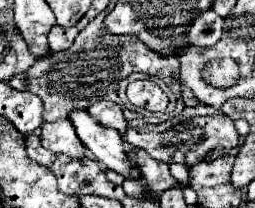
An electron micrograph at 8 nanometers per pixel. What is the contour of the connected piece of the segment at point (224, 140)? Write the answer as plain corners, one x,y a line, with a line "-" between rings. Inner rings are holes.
197,104
193,108
185,108
179,118
171,118
167,124
149,126
141,120
127,122
127,132
123,134
123,140
135,148
145,150
151,158
161,162
179,162
185,166
193,166
203,160
215,160
219,156
229,154
233,148
239,146
239,134
233,126
233,120
227,118
221,110
215,110
205,104

